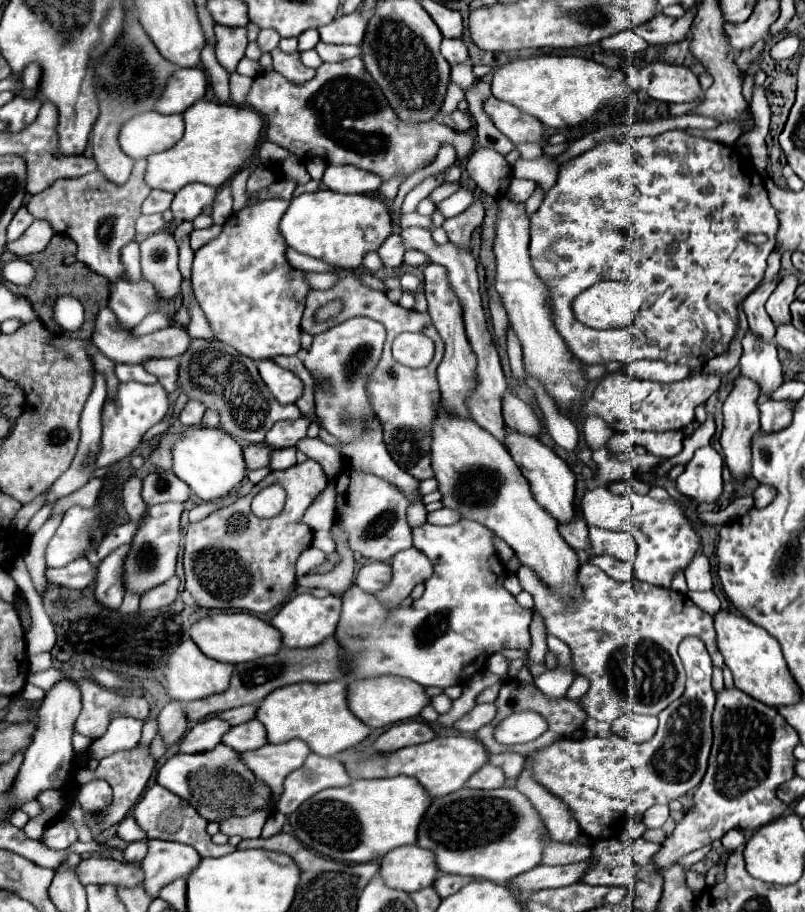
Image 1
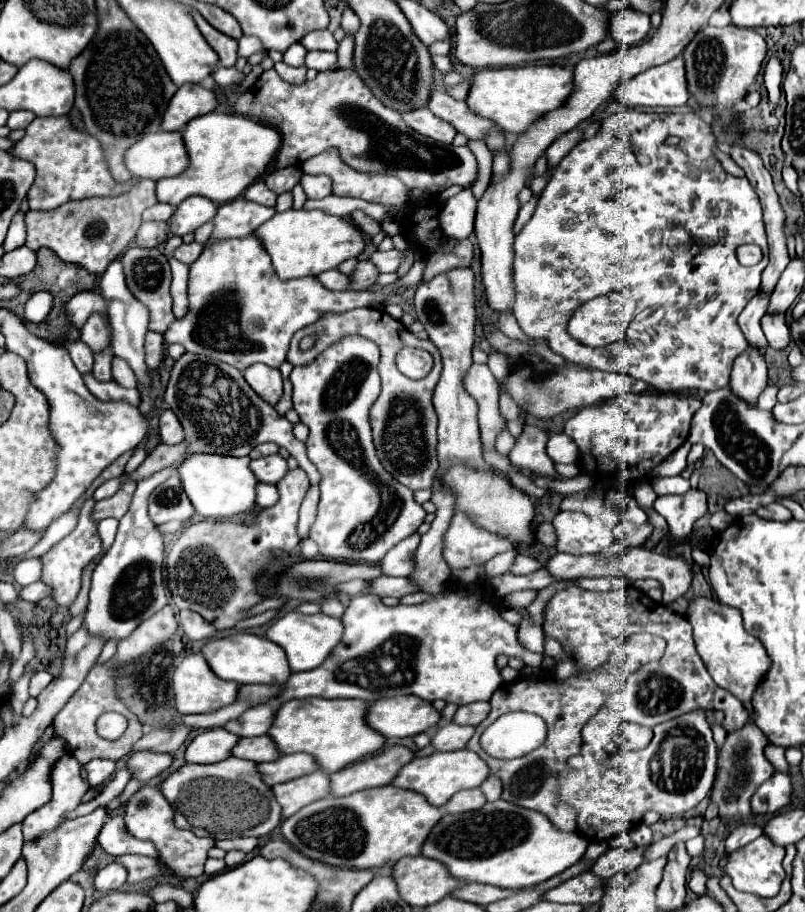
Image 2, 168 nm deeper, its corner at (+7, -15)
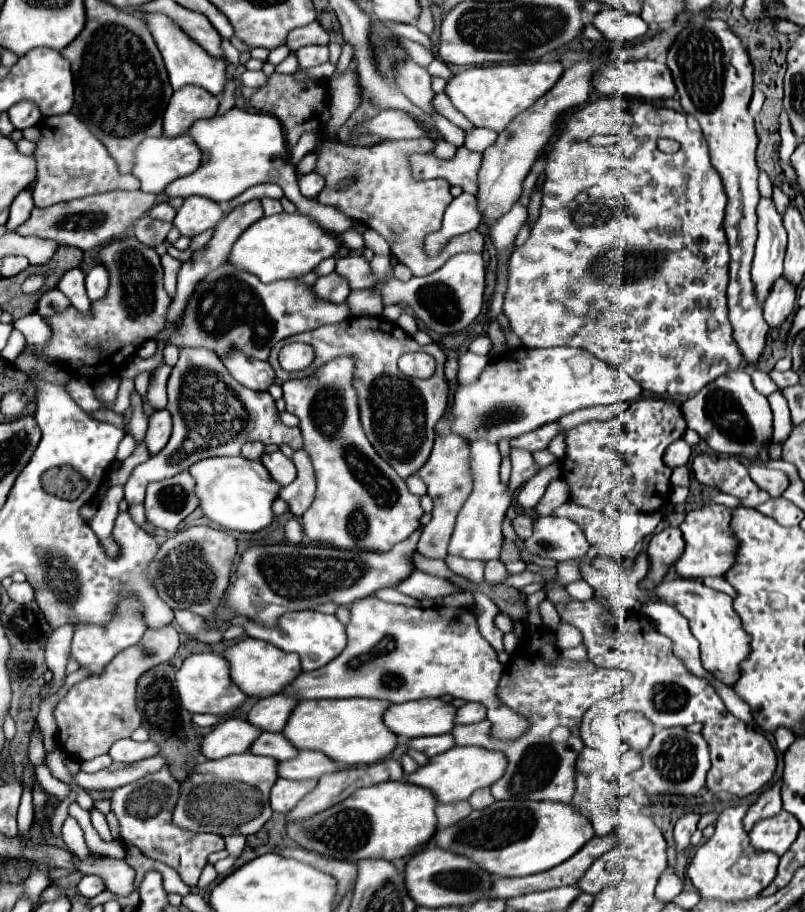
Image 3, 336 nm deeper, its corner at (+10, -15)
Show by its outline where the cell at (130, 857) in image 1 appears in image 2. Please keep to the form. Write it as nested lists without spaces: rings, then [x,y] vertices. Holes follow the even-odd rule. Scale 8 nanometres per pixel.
[[[109,863],[107,867],[97,871],[93,885],[97,891],[115,891],[125,885],[125,879],[127,879],[125,867],[119,863]]]

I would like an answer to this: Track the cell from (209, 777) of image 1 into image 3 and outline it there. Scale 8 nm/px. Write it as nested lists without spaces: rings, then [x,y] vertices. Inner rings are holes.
[[[242,753],[242,755],[224,757],[224,759],[218,759],[218,761],[202,761],[180,783],[180,797],[178,797],[176,807],[174,807],[172,823],[178,825],[180,829],[192,831],[192,833],[214,833],[214,835],[220,835],[220,837],[254,835],[272,817],[268,795],[270,795],[270,787],[272,787],[272,783],[276,783],[276,779],[278,779],[276,761],[268,759],[268,757]]]

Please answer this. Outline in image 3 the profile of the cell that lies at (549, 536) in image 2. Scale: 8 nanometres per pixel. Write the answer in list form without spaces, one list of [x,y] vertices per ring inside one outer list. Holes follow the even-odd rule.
[[[520,513],[520,515],[518,515],[514,521],[512,521],[512,527],[514,527],[514,531],[518,533],[518,537],[520,537],[520,539],[526,539],[528,535],[532,535],[534,521],[536,521],[536,517],[534,517],[534,515]]]

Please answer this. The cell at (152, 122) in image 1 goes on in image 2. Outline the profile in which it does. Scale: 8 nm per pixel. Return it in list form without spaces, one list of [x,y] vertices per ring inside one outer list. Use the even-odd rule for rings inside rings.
[[[147,133],[125,153],[127,169],[143,179],[159,181],[181,175],[189,167],[189,155],[181,133]]]

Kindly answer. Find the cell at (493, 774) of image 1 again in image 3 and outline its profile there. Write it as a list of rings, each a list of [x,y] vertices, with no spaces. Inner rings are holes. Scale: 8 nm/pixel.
[[[458,801],[458,803],[448,803],[448,805],[438,805],[436,807],[436,817],[438,817],[438,825],[446,827],[450,823],[458,823],[458,819],[464,819],[466,815],[470,815],[472,807],[468,801]]]

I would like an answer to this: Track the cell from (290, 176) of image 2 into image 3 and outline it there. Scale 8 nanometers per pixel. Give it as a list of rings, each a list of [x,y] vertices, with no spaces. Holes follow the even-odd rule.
[[[260,183],[260,185],[254,185],[250,189],[246,189],[242,195],[238,195],[236,199],[230,201],[232,207],[240,205],[240,203],[246,203],[246,201],[252,201],[252,199],[262,199],[262,197],[274,197],[274,199],[280,199],[284,193],[278,185],[274,183]]]

